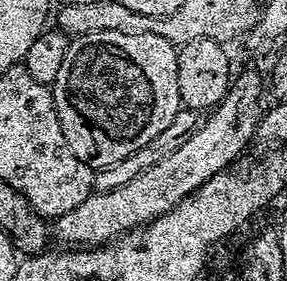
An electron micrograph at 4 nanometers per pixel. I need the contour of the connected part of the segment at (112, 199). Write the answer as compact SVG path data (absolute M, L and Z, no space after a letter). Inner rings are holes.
M254 70L244 71L239 78L237 75L221 102L209 111L210 119L207 122L205 119L188 136L188 140L184 140L184 144L176 148L176 152L170 152L168 156L164 156L164 160L152 164L148 172L140 172L136 180L123 184L121 188L112 188L112 192L95 192L88 200L84 200L84 204L80 204L80 208L72 208L72 212L57 218L57 237L59 234L66 244L74 248L104 246L176 208L180 200L184 200L189 194L195 194L204 183L212 180L212 176L237 163L247 151L246 145L255 141L258 124L262 120L262 82L264 86L264 78Z

